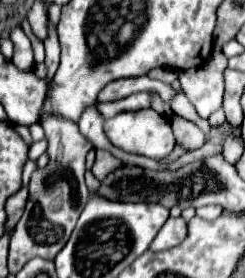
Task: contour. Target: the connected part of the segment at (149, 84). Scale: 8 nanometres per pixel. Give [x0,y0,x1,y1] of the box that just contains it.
[99,76,177,102]

